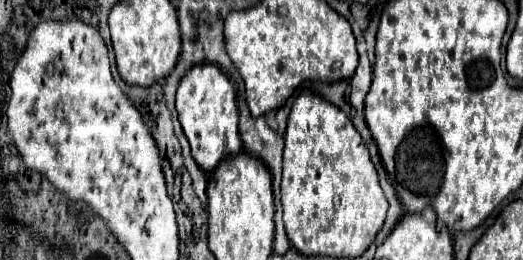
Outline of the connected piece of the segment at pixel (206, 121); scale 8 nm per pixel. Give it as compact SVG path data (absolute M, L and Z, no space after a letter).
M200 64L190 68L190 72L180 80L180 88L176 94L176 110L184 134L190 142L192 158L202 172L212 172L224 158L236 156L242 150L242 140L238 134L236 90L218 66Z

